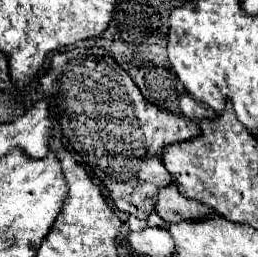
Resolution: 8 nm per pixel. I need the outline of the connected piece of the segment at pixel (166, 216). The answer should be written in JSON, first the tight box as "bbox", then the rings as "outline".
{"bbox":[153,183,215,223],"outline":[[[169,183],[167,187],[157,191],[157,195],[155,195],[155,209],[153,211],[165,223],[181,221],[181,219],[201,219],[201,217],[207,217],[207,215],[215,213],[213,209],[207,209],[203,203],[183,197],[175,183]]]}

